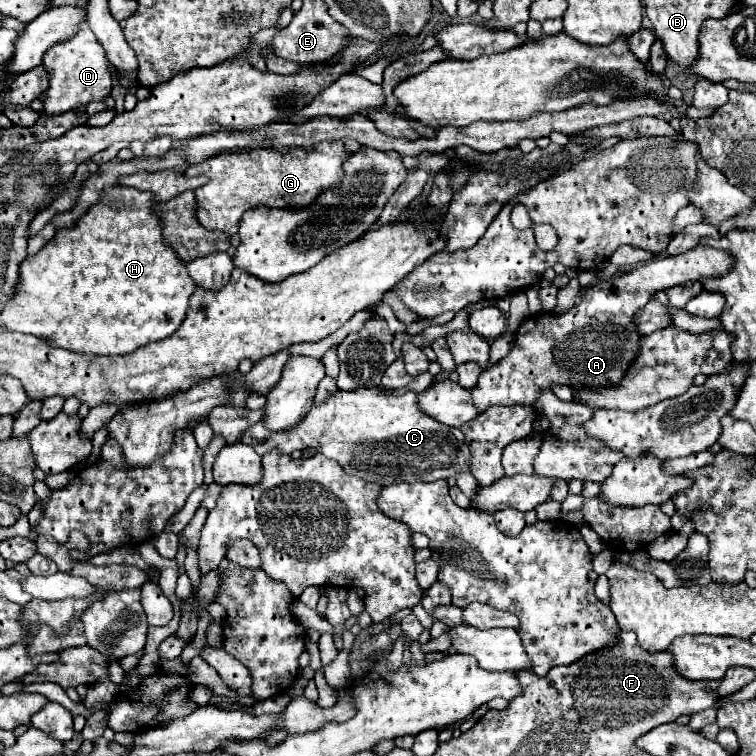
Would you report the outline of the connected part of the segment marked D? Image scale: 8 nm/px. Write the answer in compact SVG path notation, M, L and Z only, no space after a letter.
M82 20L78 24L78 30L70 40L52 44L42 64L50 72L50 88L46 90L44 100L46 114L62 114L92 100L104 100L112 92L112 70L108 66L108 56L90 30L88 20Z

